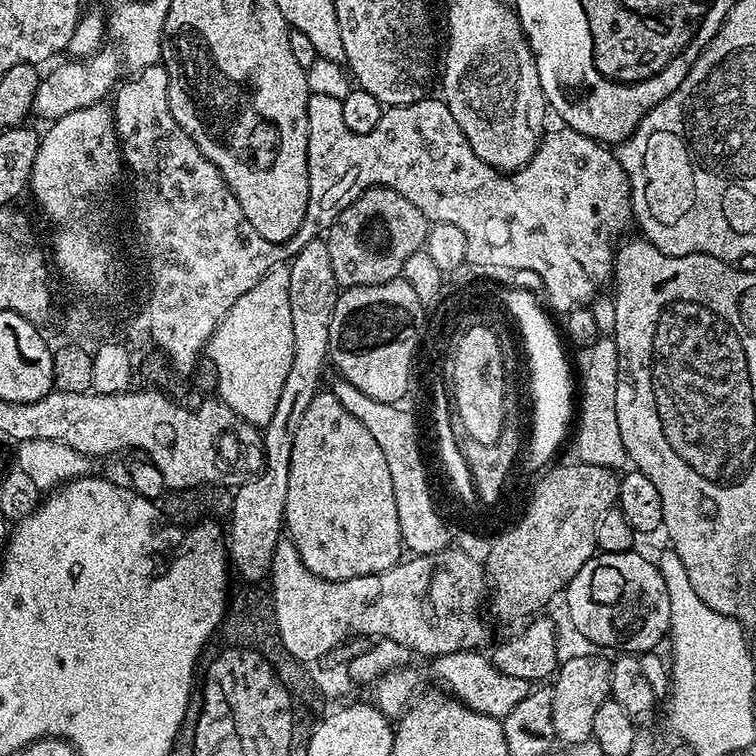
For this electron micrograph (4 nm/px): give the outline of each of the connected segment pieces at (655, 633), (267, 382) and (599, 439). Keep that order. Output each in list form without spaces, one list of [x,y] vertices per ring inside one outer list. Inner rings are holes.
[[[633,550],[631,552],[600,552],[597,555],[591,556],[582,566],[582,570],[578,570],[578,574],[574,574],[574,578],[566,591],[563,593],[562,600],[568,603],[568,616],[572,619],[572,624],[589,640],[592,644],[601,644],[604,648],[620,648],[621,653],[624,654],[645,654],[651,648],[656,648],[660,643],[665,643],[666,637],[669,635],[668,627],[670,626],[670,594],[666,594],[666,582],[662,582],[662,574],[659,567],[655,563],[652,564],[644,556],[639,556],[639,551]]]
[[[287,263],[273,266],[258,282],[258,286],[254,286],[254,290],[246,290],[246,294],[242,294],[242,298],[230,306],[214,330],[207,349],[215,353],[211,362],[220,368],[221,388],[229,404],[245,414],[246,422],[257,426],[268,424],[274,415],[274,406],[278,406],[278,398],[282,395],[290,362],[294,359],[294,326],[290,326],[290,270]]]
[[[601,334],[593,344],[579,349],[578,355],[578,423],[574,428],[576,452],[580,455],[577,457],[581,461],[594,462],[613,470],[623,469],[629,459],[622,434],[618,430],[618,346],[611,335]]]

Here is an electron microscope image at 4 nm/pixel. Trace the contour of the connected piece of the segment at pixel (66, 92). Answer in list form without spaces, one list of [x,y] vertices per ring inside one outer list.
[[[101,50],[84,59],[68,58],[65,64],[58,65],[53,72],[45,71],[40,77],[38,94],[34,94],[33,113],[37,117],[40,115],[44,122],[51,122],[66,114],[72,114],[74,110],[101,103],[105,99],[104,95],[108,91],[109,95],[121,79],[121,57],[115,51],[112,52]]]

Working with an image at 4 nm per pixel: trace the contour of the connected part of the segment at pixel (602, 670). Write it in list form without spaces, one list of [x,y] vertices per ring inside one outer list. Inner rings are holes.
[[[572,656],[559,665],[555,673],[552,690],[552,717],[557,741],[565,740],[568,746],[584,744],[592,739],[594,714],[598,714],[598,706],[609,699],[612,687],[609,661],[600,656]],[[565,663],[565,664],[564,664]]]

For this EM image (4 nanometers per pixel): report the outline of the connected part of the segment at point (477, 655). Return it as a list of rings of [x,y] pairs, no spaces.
[[[480,650],[437,656],[431,664],[433,674],[440,679],[441,689],[447,690],[456,699],[461,700],[470,710],[487,716],[503,718],[510,714],[510,710],[514,710],[514,706],[518,706],[518,702],[522,702],[522,698],[526,698],[530,691],[529,680],[510,678],[510,674],[502,674],[502,670],[495,668],[491,659]]]

